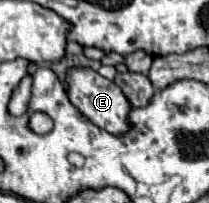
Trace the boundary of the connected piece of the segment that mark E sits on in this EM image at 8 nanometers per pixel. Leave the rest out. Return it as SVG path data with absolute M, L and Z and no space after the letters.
M71 69L67 73L67 83L69 83L69 101L97 127L105 129L111 135L125 135L127 131L131 131L131 123L129 123L129 111L131 111L131 103L129 99L123 95L121 87L115 81L109 81L105 77L101 77L97 71L93 69Z

